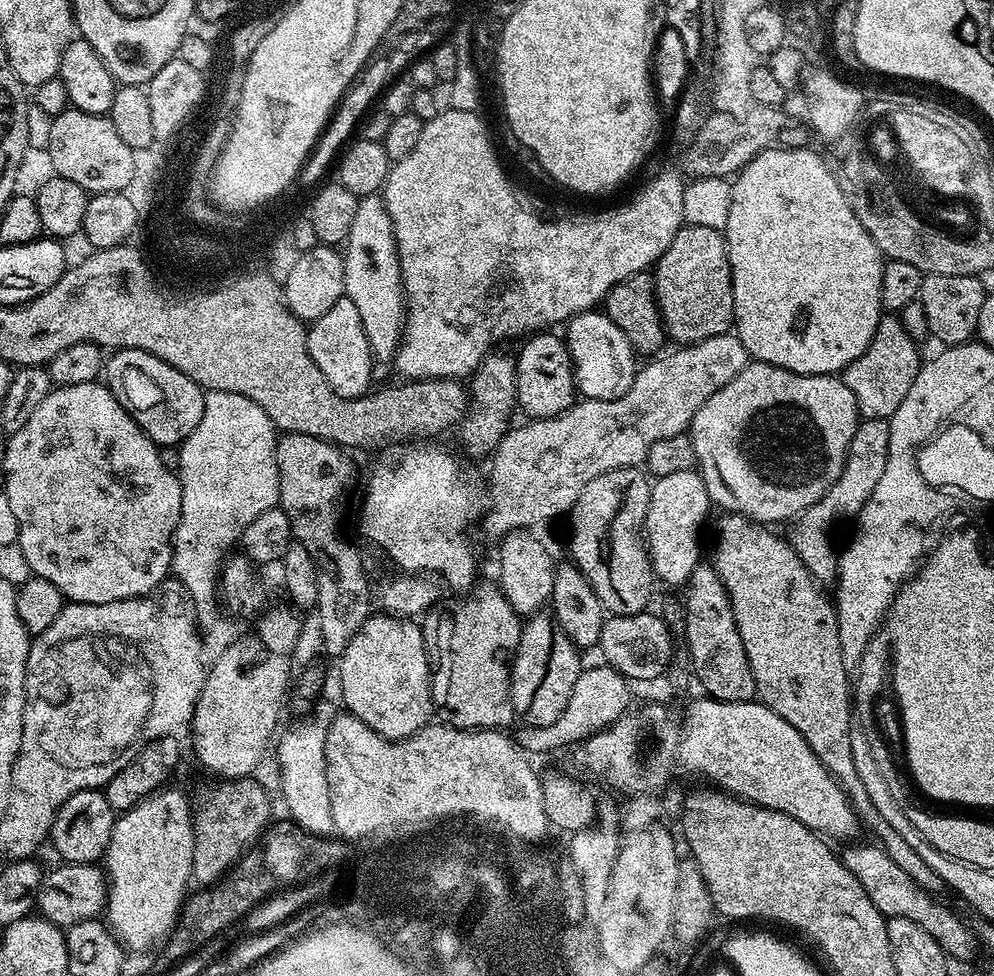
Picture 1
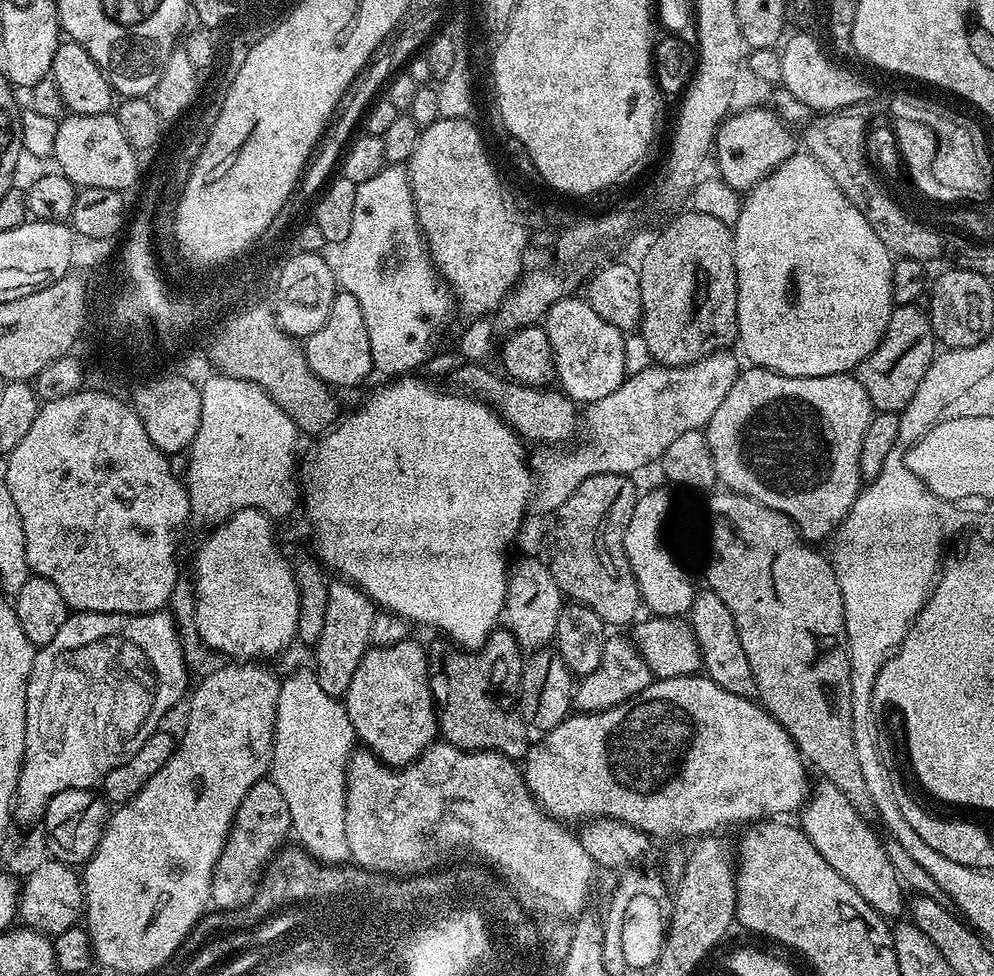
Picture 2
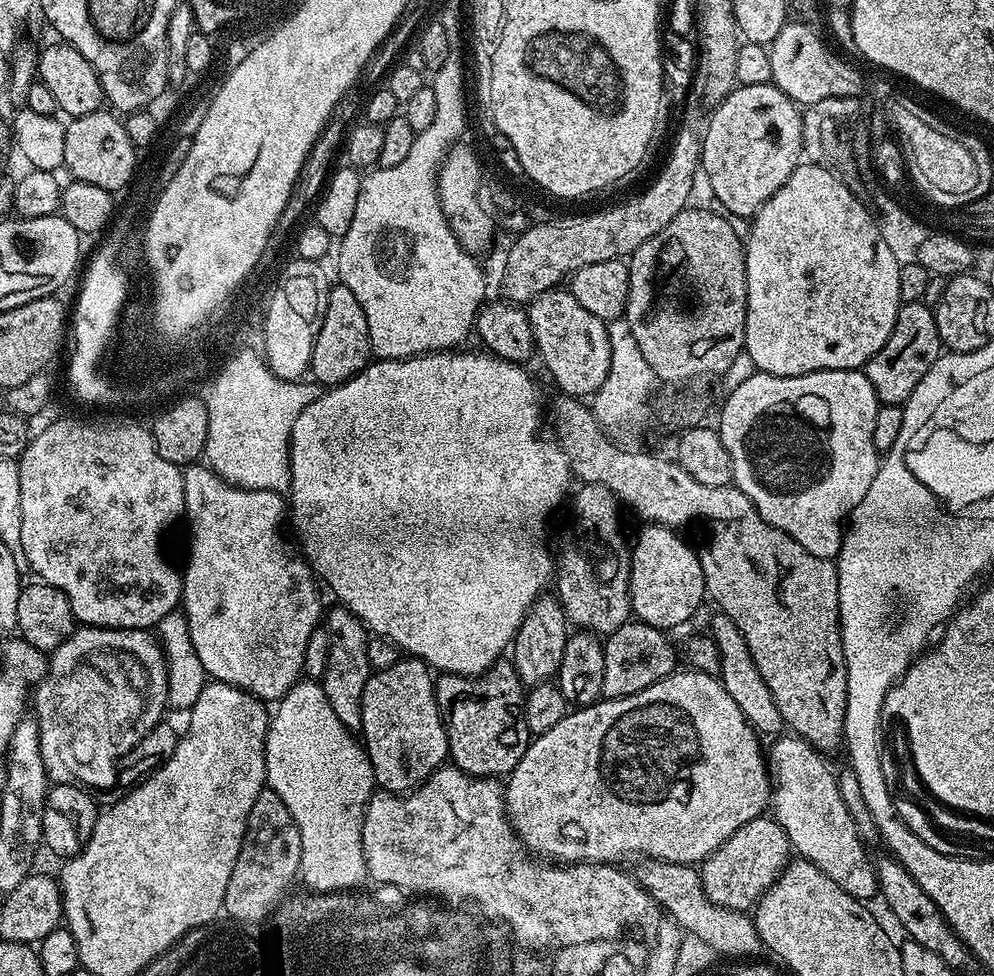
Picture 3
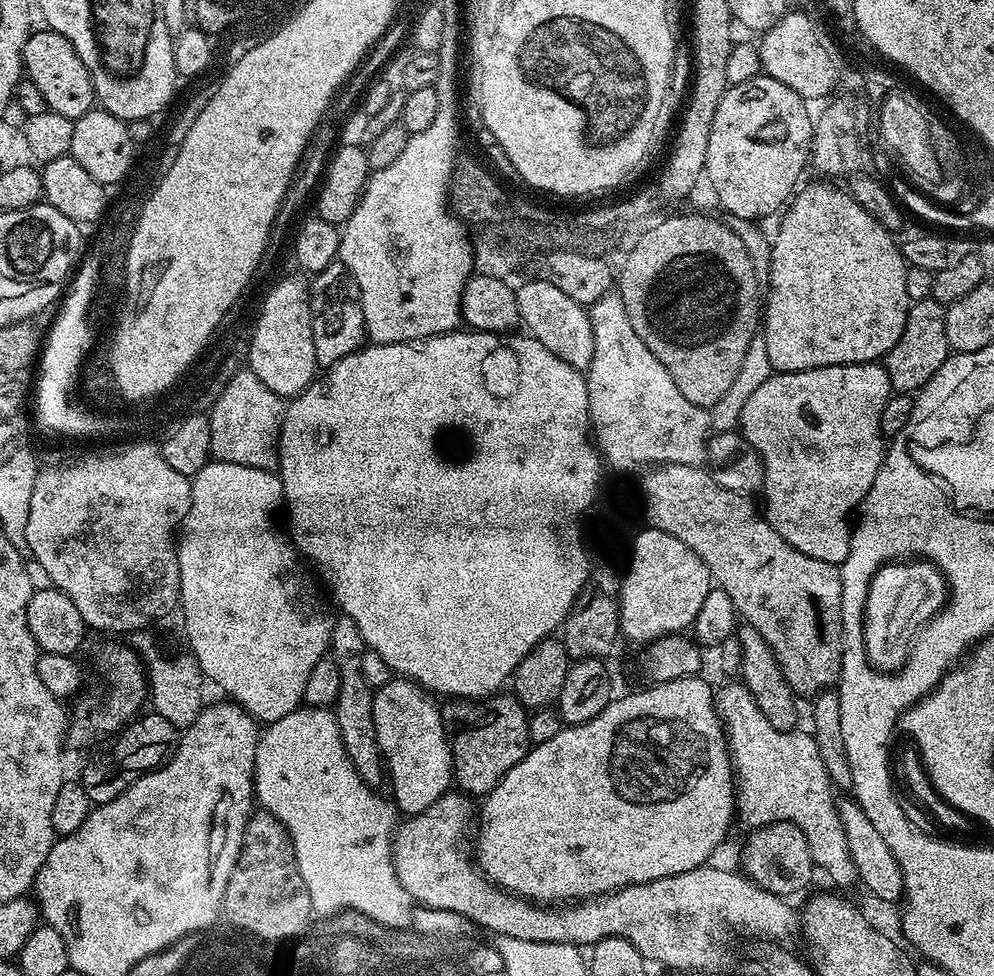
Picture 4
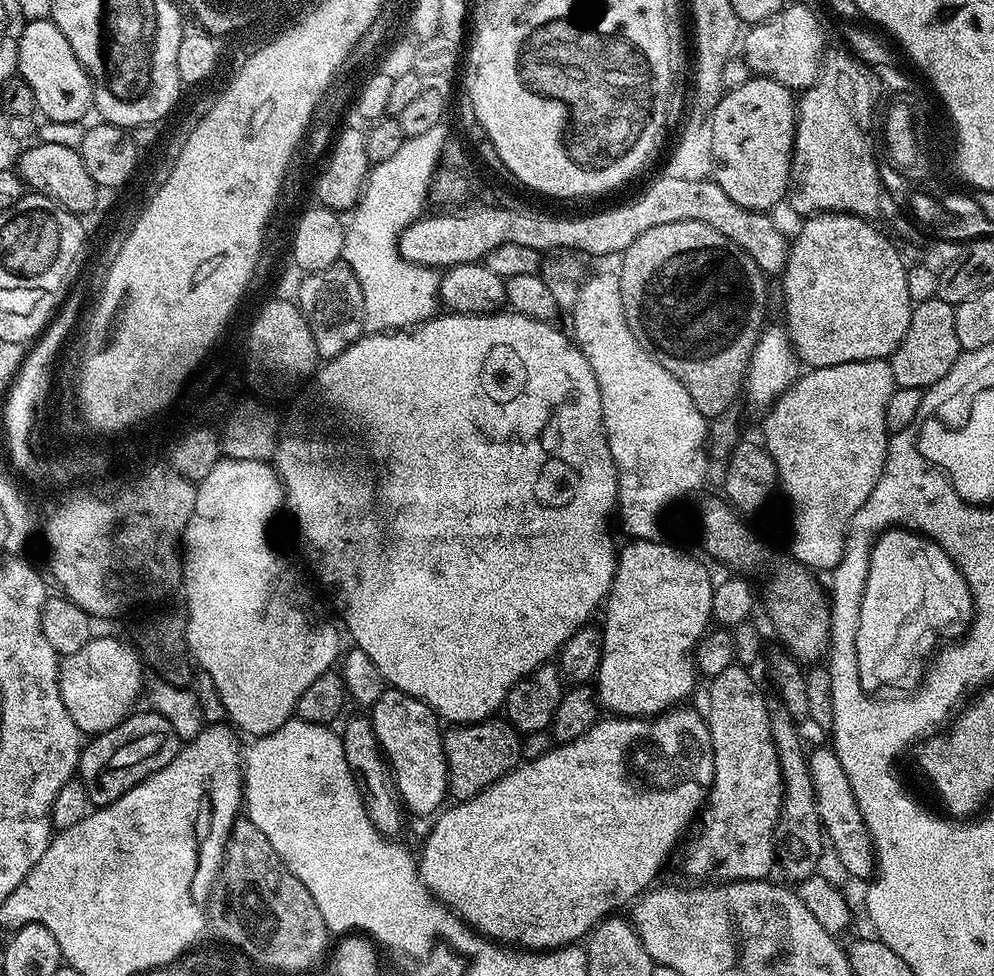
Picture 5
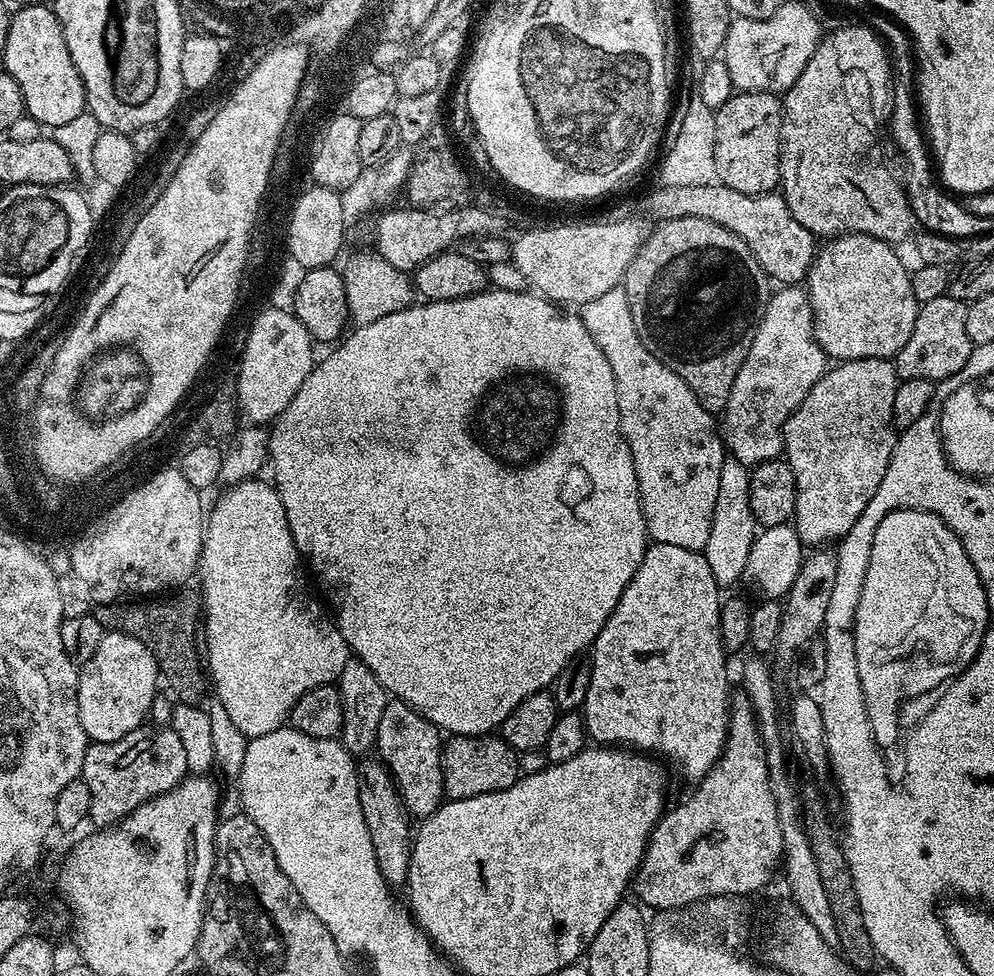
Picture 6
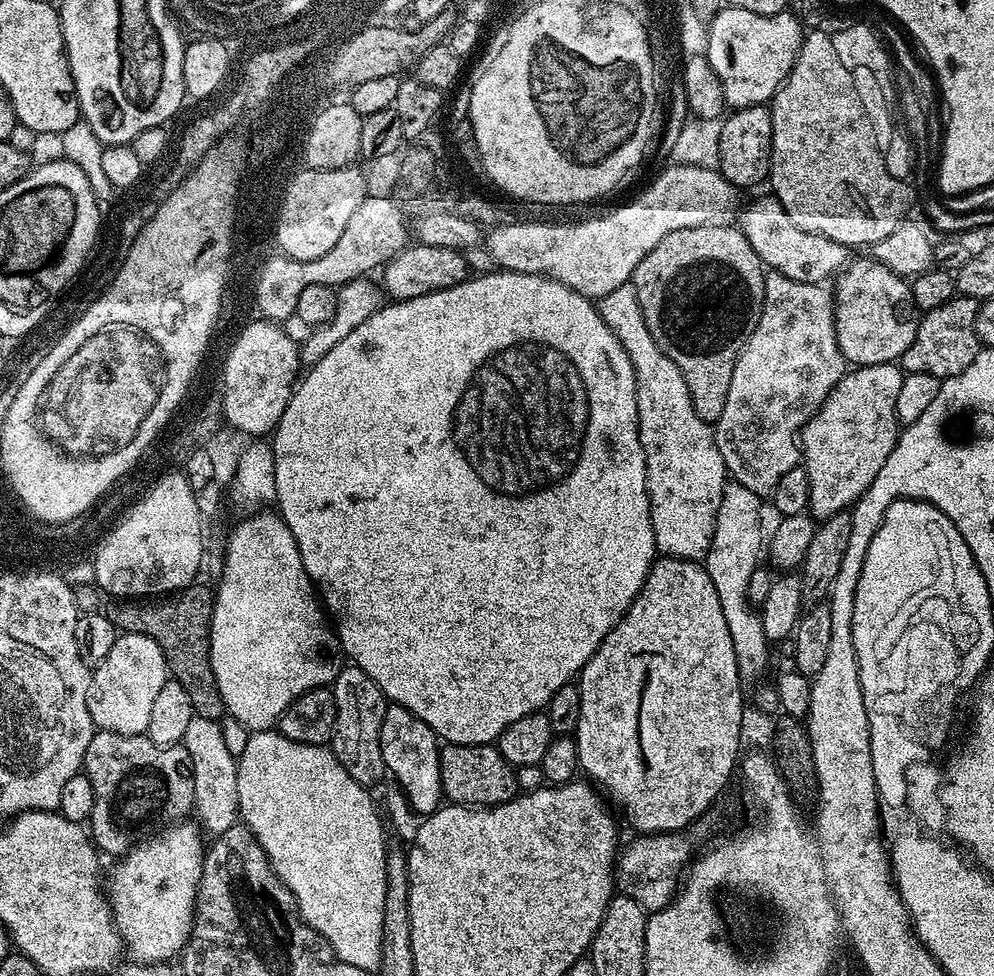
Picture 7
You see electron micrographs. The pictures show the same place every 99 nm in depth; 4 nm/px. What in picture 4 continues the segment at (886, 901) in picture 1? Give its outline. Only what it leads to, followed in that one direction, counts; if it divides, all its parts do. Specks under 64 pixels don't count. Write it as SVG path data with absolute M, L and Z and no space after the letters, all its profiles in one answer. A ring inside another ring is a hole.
M732 682L721 683L724 685L715 689L714 703L728 737L728 751L732 753L739 823L741 820L749 829L754 829L779 820L790 821L806 834L813 865L819 871L821 868L836 884L855 885L854 858L850 858L850 846L846 846L846 834L836 809L838 796L814 736L801 730L774 730L743 682L728 683Z

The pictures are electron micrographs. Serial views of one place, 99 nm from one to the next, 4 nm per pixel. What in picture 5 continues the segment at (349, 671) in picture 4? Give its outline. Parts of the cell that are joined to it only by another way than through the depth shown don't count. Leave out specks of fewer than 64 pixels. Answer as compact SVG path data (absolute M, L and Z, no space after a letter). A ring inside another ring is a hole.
M367 715L350 717L344 724L342 739L348 768L352 772L352 777L356 779L358 794L366 806L366 814L370 822L383 836L399 837L396 835L404 824L406 809L400 803L400 792L396 789L396 780L392 777L392 770L388 766L384 753L380 751L380 743L374 734L371 719Z

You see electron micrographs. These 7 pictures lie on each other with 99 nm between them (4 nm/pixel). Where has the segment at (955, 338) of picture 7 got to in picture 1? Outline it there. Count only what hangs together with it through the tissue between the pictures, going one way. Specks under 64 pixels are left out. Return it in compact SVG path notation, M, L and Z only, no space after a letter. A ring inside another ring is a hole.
M884 314L881 315L870 346L866 346L862 355L844 367L842 379L846 386L850 386L856 409L864 420L888 420L894 410L898 410L902 398L906 398L907 391L914 386L914 378L920 372L922 355L916 346L917 341L907 332L901 317Z

